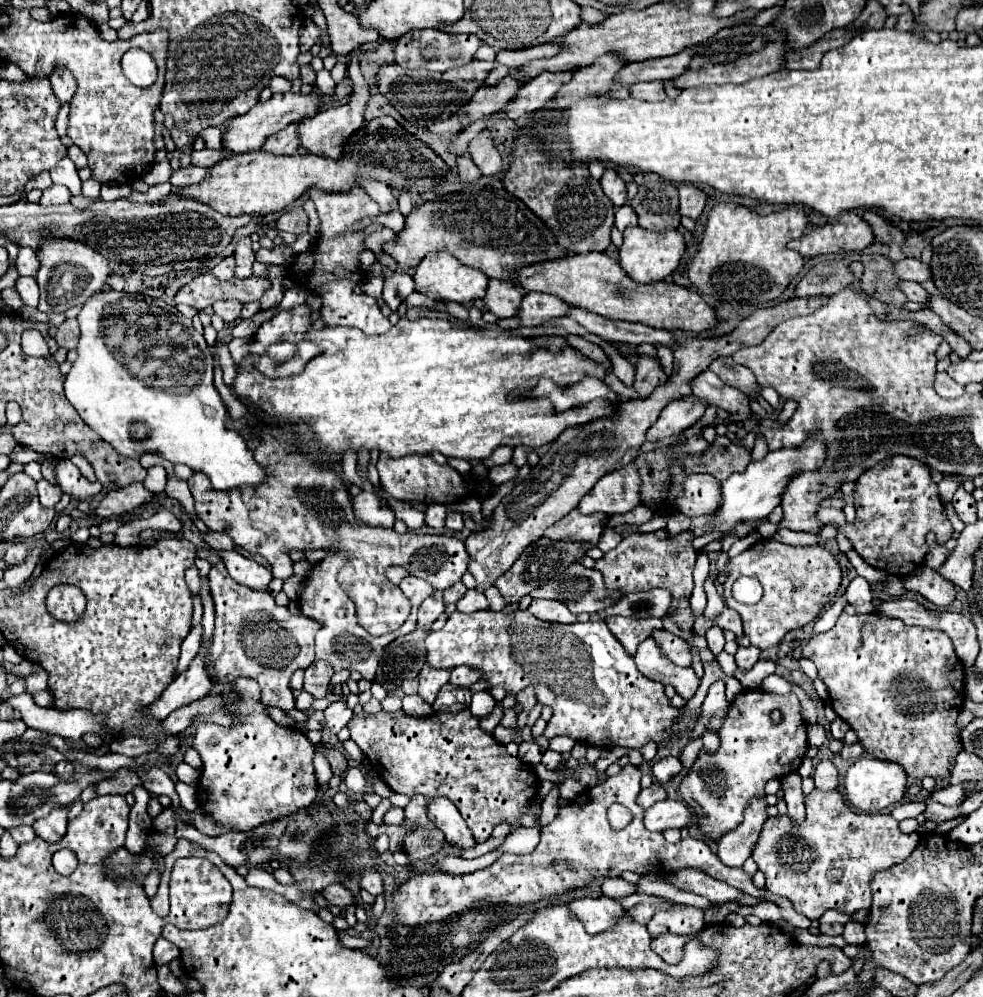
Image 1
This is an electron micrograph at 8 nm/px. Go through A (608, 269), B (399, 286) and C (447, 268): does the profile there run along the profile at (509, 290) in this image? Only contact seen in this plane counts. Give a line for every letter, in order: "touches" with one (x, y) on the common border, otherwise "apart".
A: touches (517, 285)
B: apart
C: touches (487, 288)

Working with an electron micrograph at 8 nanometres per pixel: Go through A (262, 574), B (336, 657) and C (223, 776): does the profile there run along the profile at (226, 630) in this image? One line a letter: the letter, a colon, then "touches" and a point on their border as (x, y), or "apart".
A: touches (237, 580)
B: touches (315, 634)
C: touches (258, 686)

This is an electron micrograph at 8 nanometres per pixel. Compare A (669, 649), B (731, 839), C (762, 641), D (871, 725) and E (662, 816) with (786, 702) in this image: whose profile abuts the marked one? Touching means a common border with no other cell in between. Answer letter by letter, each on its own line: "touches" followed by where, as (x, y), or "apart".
A: apart
B: touches (743, 815)
C: apart
D: apart
E: touches (689, 809)

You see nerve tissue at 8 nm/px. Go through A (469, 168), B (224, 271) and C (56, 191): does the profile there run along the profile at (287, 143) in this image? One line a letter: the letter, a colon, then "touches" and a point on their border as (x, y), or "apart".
A: apart
B: apart
C: apart

